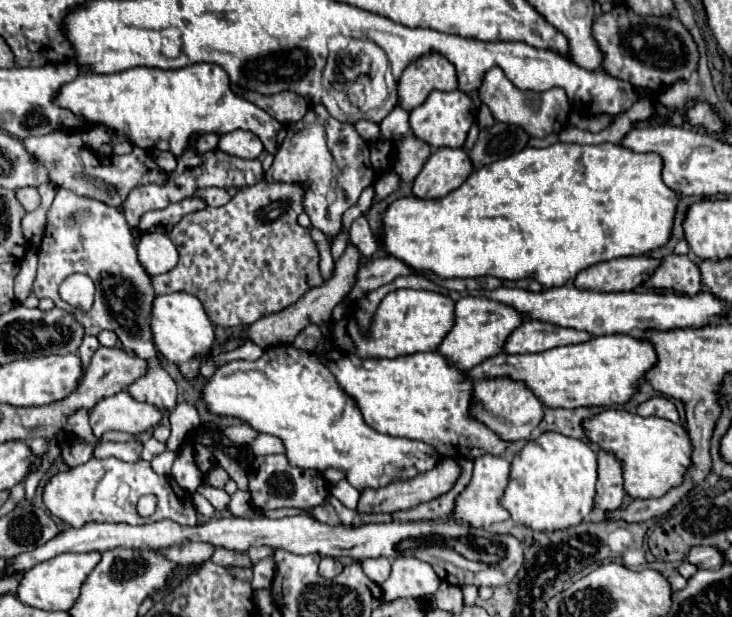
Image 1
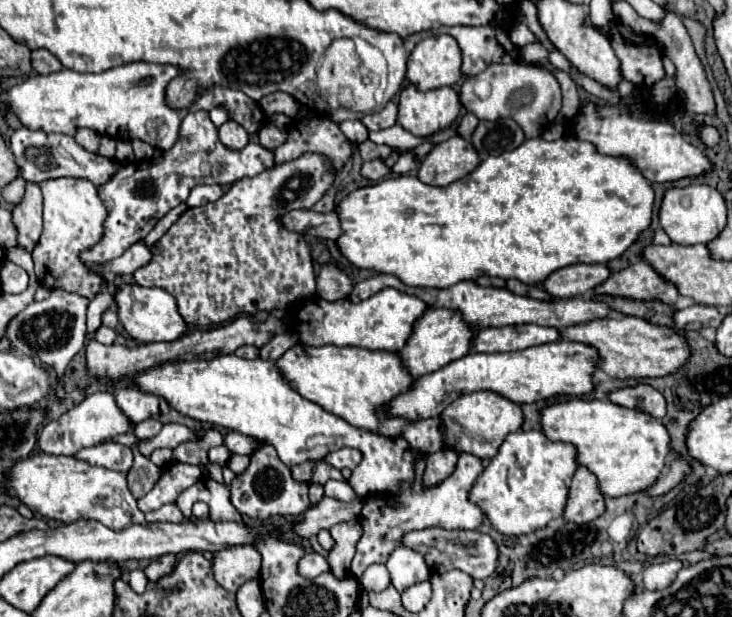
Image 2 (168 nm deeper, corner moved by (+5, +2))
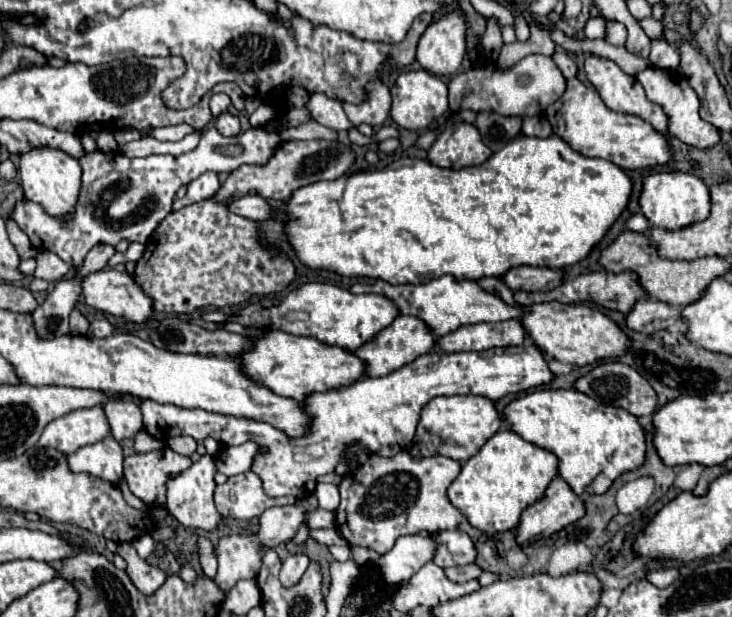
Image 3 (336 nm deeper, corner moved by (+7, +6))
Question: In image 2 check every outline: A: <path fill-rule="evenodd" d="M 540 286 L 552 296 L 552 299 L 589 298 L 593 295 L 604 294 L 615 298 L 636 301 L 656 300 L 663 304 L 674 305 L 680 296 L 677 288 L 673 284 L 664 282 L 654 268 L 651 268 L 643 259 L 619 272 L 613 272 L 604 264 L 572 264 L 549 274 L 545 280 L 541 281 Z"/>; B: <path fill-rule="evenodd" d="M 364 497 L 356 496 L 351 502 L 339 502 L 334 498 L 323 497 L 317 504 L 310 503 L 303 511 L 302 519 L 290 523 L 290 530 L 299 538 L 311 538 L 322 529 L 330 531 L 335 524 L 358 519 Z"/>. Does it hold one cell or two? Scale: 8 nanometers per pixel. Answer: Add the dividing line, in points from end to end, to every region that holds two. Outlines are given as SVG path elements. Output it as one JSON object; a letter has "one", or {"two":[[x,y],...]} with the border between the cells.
{"A":{"two":[[612,271],[591,292],[593,294]]},"B":"one"}

